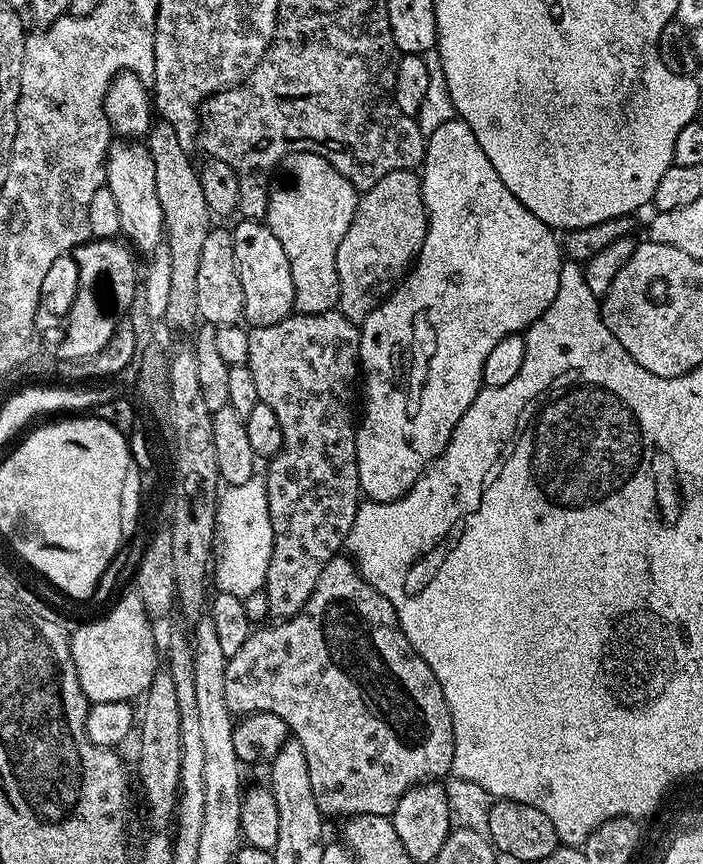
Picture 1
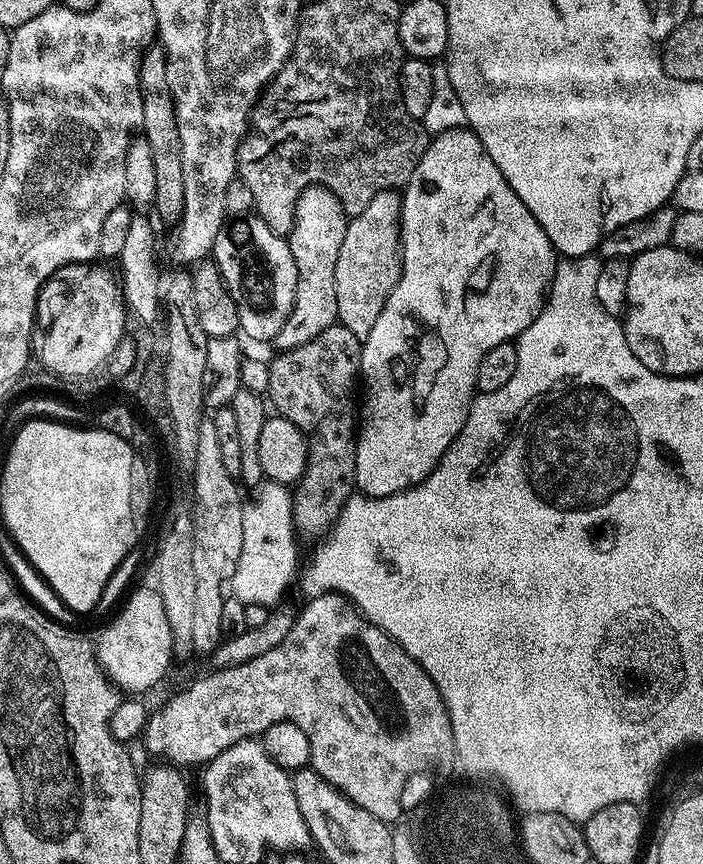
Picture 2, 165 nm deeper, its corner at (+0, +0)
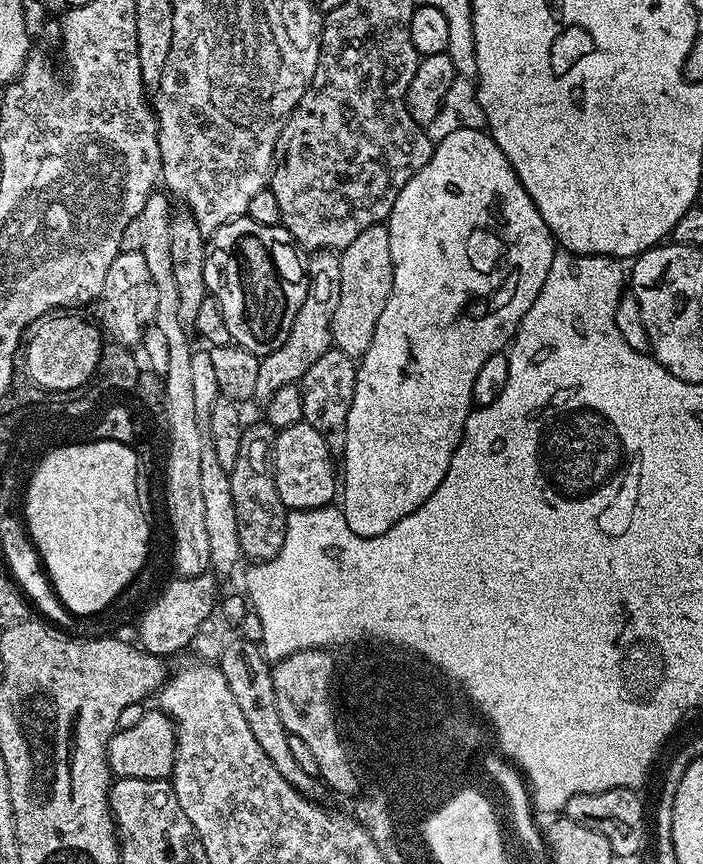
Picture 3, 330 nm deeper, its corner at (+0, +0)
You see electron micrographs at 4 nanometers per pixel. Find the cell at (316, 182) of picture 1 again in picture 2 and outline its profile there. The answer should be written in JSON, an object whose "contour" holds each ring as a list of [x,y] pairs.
{"contour":[[[319,186],[308,188],[296,203],[295,224],[286,239],[290,254],[294,254],[298,282],[290,314],[282,330],[278,330],[274,341],[277,353],[306,346],[310,338],[318,338],[322,330],[337,323],[338,293],[334,290],[334,270],[338,263],[338,254],[342,251],[342,238],[346,238],[349,219],[336,195]]]}

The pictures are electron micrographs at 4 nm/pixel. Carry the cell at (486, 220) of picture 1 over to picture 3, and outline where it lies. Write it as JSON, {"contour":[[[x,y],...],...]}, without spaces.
{"contour":[[[479,128],[454,130],[454,134],[446,134],[446,138],[435,141],[432,157],[406,186],[402,186],[402,194],[394,202],[394,210],[388,215],[386,227],[390,234],[390,258],[394,266],[394,286],[390,290],[390,298],[386,302],[386,310],[382,310],[382,318],[378,318],[378,326],[374,329],[374,342],[370,342],[370,350],[359,361],[356,370],[354,398],[350,402],[350,414],[346,418],[346,446],[342,453],[342,511],[346,518],[346,526],[354,530],[362,538],[374,538],[378,534],[390,530],[390,526],[402,522],[406,514],[414,514],[434,490],[446,478],[446,470],[450,470],[450,458],[454,458],[454,450],[458,450],[458,442],[464,433],[464,423],[474,405],[472,403],[472,387],[474,377],[482,362],[495,352],[504,352],[511,345],[526,310],[534,306],[534,298],[542,290],[542,282],[546,282],[546,274],[550,274],[550,262],[554,262],[558,245],[552,239],[552,231],[542,222],[542,214],[538,214],[538,206],[526,194],[518,174],[510,166],[506,154],[498,150],[487,131]]]}

